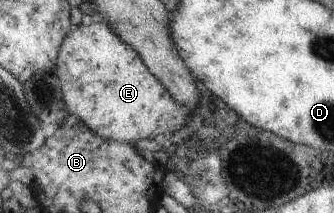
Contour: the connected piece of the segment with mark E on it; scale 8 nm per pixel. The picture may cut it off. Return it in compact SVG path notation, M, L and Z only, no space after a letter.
M99 19L90 25L73 26L60 46L54 73L60 80L62 99L68 113L78 115L88 129L109 140L135 146L140 139L154 139L160 133L174 134L190 116L190 109L177 102L162 82L144 67L138 53Z

